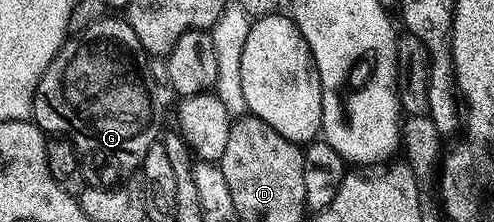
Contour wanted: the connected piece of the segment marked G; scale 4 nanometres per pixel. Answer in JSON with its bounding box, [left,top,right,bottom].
[31,19,160,188]

